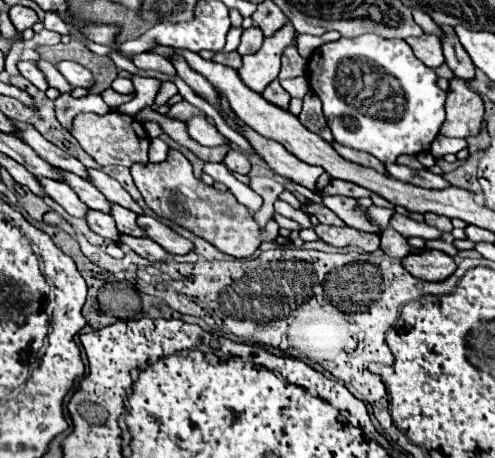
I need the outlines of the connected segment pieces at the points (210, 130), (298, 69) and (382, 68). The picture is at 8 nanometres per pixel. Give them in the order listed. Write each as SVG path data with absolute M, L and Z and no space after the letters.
M190 117L186 121L186 129L190 139L194 139L198 145L204 147L220 147L220 145L228 145L226 137L206 121L206 117Z
M298 33L294 35L294 43L290 47L286 47L286 51L282 53L282 69L280 69L278 79L292 79L292 77L306 75L308 61L304 57L300 57L300 53L296 51L296 37L298 37Z
M360 35L354 39L342 37L330 45L320 47L314 53L314 59L318 59L318 69L322 71L320 75L312 75L312 71L316 69L310 67L312 91L320 97L328 127L338 143L366 151L382 163L394 163L400 155L418 155L430 151L430 143L436 139L446 115L446 93L436 85L438 75L434 73L434 69L424 67L424 63L414 57L406 41L384 39L378 35Z

